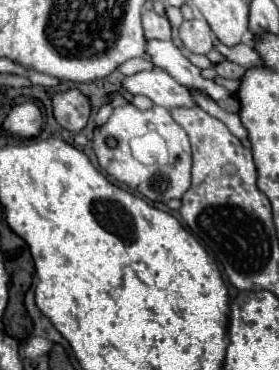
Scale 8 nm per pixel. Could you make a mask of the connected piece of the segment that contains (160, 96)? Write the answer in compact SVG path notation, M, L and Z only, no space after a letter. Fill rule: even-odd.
M152 69L152 71L138 71L130 77L124 77L122 87L130 95L146 95L156 105L174 109L174 107L194 107L190 99L190 91L174 81L166 71Z

